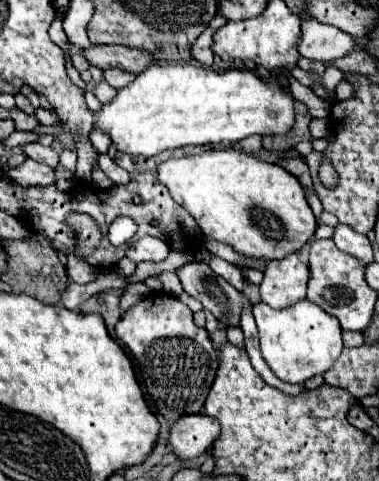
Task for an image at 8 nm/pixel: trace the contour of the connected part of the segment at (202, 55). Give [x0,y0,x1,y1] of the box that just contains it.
[191,30,213,66]

